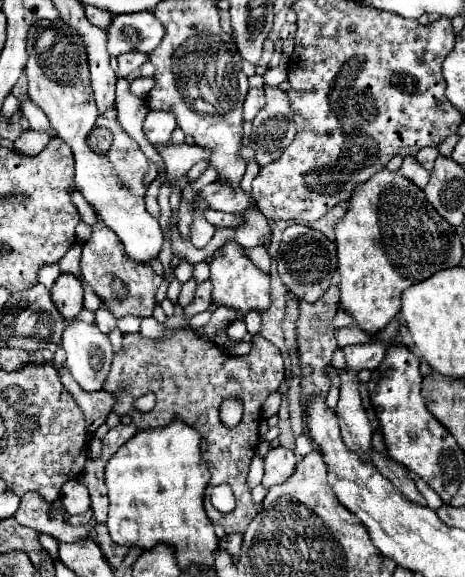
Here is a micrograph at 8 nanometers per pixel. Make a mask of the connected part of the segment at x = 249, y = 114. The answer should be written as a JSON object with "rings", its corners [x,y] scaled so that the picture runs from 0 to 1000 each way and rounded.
{"rings":[[[535,154],[531,168],[527,168],[527,189],[523,189],[523,206],[527,210],[544,210],[544,203],[561,192],[561,185],[570,182],[570,161],[566,154]]]}

